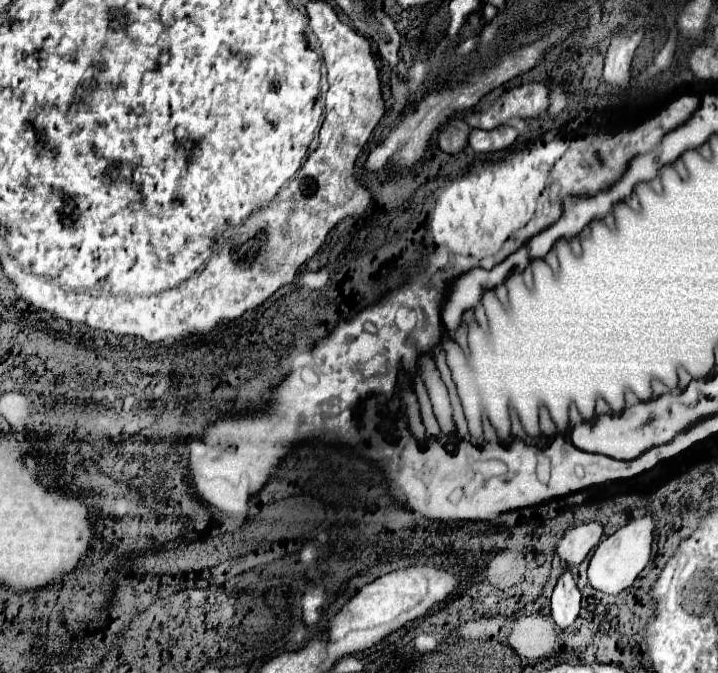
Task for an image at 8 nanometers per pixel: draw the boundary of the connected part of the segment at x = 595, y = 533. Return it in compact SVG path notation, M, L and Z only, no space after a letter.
M587 522L587 524L579 524L575 528L569 528L557 546L561 562L569 564L571 568L581 564L583 558L589 554L589 550L593 546L597 546L601 536L603 536L601 522Z

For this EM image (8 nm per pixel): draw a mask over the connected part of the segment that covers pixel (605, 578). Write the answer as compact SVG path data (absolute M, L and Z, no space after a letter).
M645 514L639 520L633 520L621 526L611 536L603 538L589 562L589 584L607 594L619 594L621 590L629 588L651 558L653 538L655 538L655 514Z

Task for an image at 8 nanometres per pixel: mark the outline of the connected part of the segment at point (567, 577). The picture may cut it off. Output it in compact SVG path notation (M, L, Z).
M563 566L563 572L551 596L551 614L561 628L567 628L577 618L579 608L581 608L581 592L575 584L571 568Z

